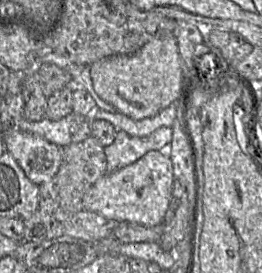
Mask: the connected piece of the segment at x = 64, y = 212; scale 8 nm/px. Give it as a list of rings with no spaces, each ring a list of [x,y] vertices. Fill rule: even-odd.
[[[94,137],[64,147],[61,165],[57,173],[40,185],[39,209],[45,211],[57,221],[64,223],[82,209],[82,200],[87,190],[104,174],[107,159],[104,147]]]

